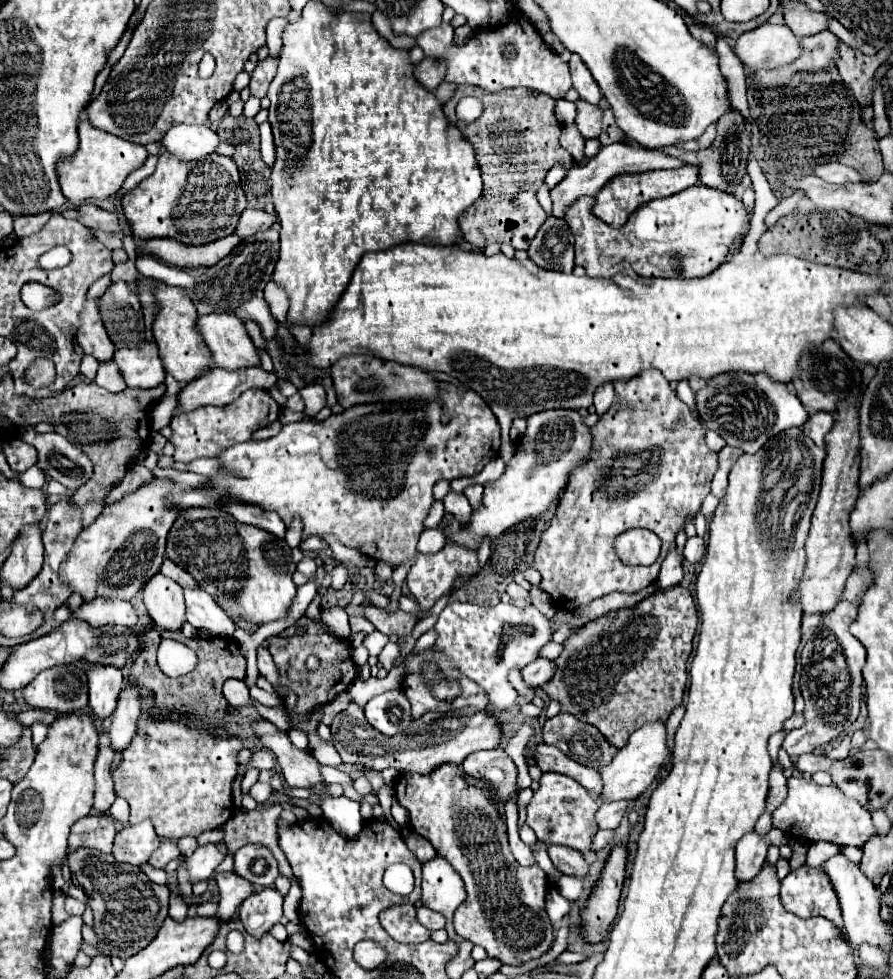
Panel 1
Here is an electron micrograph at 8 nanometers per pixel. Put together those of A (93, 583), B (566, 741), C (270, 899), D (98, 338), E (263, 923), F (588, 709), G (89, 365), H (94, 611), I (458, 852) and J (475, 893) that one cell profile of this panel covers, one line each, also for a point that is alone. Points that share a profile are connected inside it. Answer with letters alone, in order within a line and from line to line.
A
B
C E
D
F
G
H
I J

